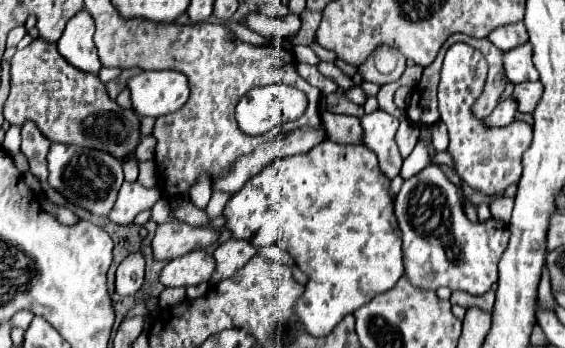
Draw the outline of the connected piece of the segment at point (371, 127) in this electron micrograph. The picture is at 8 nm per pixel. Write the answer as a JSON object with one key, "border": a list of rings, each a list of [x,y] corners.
{"border":[[[381,109],[361,117],[363,145],[377,155],[379,169],[387,179],[395,179],[403,163],[399,149],[395,145],[397,127],[399,127],[399,119],[391,117],[389,113],[383,113]]]}

